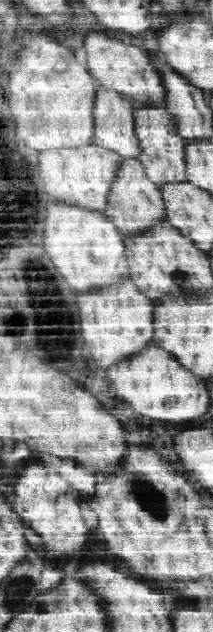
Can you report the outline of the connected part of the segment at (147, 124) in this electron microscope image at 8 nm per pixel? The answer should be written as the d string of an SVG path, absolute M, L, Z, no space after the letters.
M147 108L135 111L135 133L142 152L139 161L144 165L146 178L158 188L166 185L188 183L186 140L178 136L172 116L164 109Z

